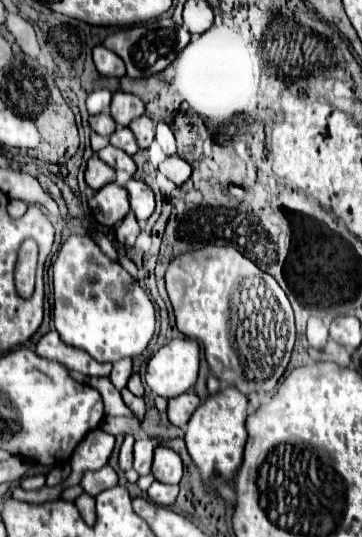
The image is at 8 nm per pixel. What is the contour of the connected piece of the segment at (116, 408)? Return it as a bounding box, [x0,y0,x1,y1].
[86,377,128,415]

